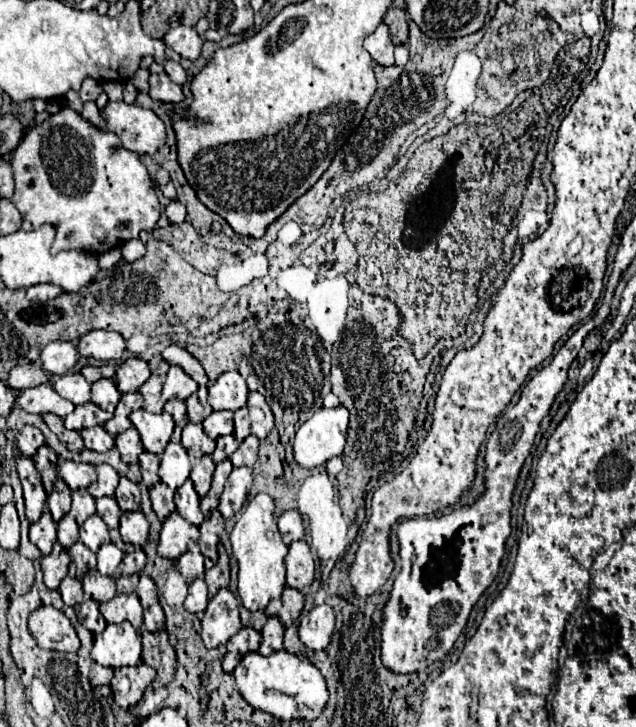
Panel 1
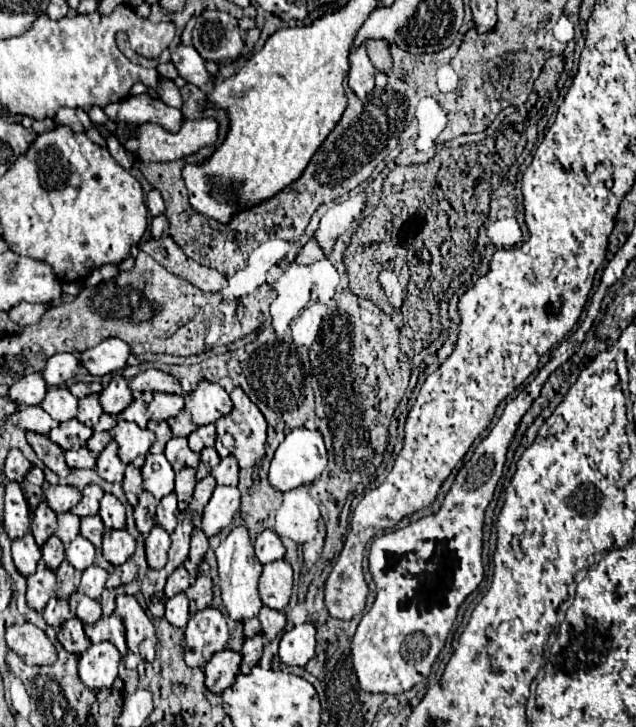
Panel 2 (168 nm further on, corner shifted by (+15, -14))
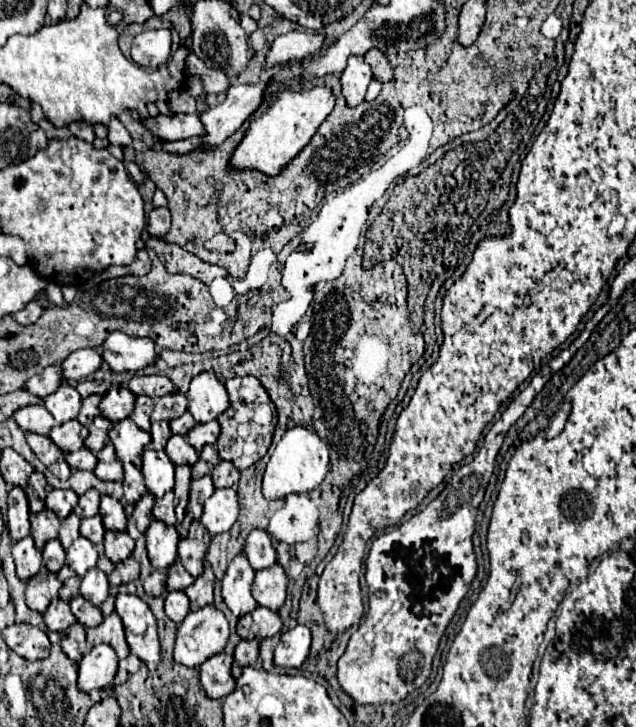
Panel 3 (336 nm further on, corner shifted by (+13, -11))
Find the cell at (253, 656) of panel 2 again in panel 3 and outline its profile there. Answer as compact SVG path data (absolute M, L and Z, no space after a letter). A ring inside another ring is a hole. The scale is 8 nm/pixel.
M251 639L251 641L241 641L235 647L235 655L233 655L233 667L231 667L231 675L237 679L243 671L243 667L253 665L259 657L259 639Z

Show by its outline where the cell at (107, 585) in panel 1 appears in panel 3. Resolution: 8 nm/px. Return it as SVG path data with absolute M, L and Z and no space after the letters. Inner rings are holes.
M77 595L75 599L71 599L71 613L77 617L77 621L81 623L81 625L85 625L85 627L97 627L101 621L103 621L103 615L101 615L101 611L95 607L95 605L91 605L85 597L81 597L81 595Z

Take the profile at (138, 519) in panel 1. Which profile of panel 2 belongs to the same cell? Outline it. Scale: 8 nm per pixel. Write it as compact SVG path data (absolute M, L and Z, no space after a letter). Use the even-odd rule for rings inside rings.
M105 530L103 534L103 558L113 566L123 564L135 552L135 538L127 530Z

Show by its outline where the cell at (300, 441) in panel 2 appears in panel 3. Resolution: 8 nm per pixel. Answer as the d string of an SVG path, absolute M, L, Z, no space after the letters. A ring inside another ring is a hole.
M307 427L289 429L281 441L275 445L267 469L263 473L263 497L285 499L291 493L309 493L321 485L325 475L329 473L329 451L319 439L319 435Z

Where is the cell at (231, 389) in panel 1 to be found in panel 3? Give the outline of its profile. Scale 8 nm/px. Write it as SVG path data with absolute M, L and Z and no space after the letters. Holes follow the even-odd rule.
M213 373L195 375L191 379L187 399L189 399L189 413L195 417L197 423L209 423L229 407L225 385L219 383Z

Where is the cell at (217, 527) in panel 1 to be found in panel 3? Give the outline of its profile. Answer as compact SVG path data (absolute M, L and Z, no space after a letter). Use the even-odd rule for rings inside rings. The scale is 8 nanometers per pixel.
M193 521L187 537L179 541L179 561L193 577L199 577L203 573L203 559L209 549L209 543L211 535L201 525L201 521Z

